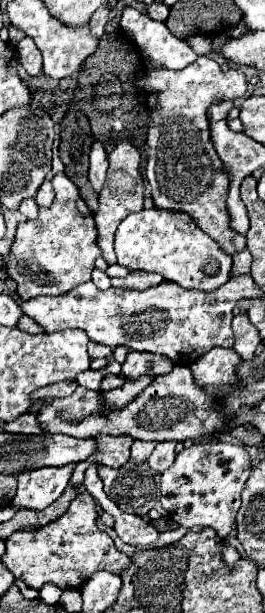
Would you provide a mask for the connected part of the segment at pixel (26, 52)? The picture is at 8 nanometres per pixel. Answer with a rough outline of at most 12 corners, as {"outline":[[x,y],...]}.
{"outline":[[31,37],[19,41],[19,62],[29,75],[41,73],[41,55]]}

